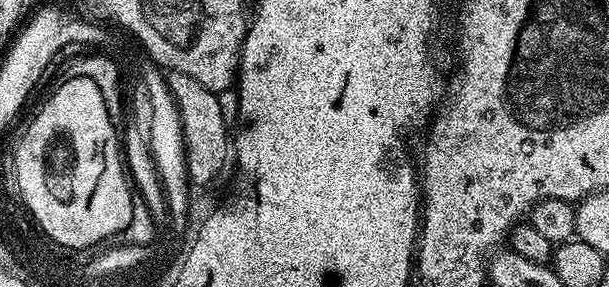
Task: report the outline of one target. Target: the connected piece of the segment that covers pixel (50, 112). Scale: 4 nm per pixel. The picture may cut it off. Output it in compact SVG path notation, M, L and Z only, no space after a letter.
M74 77L72 80L66 81L67 87L65 91L60 91L60 96L53 100L53 103L45 108L44 115L40 115L36 119L36 127L29 132L28 139L22 141L20 147L20 187L23 195L28 199L30 210L36 211L36 216L45 223L53 234L60 238L60 243L73 241L76 244L92 243L100 240L100 235L105 235L109 240L113 237L124 233L130 222L131 213L131 197L133 188L128 188L128 179L124 176L124 167L120 164L120 147L116 144L117 124L110 121L110 113L106 113L106 101L102 101L102 93L98 93L98 85L94 85L94 81L90 81L86 77Z

